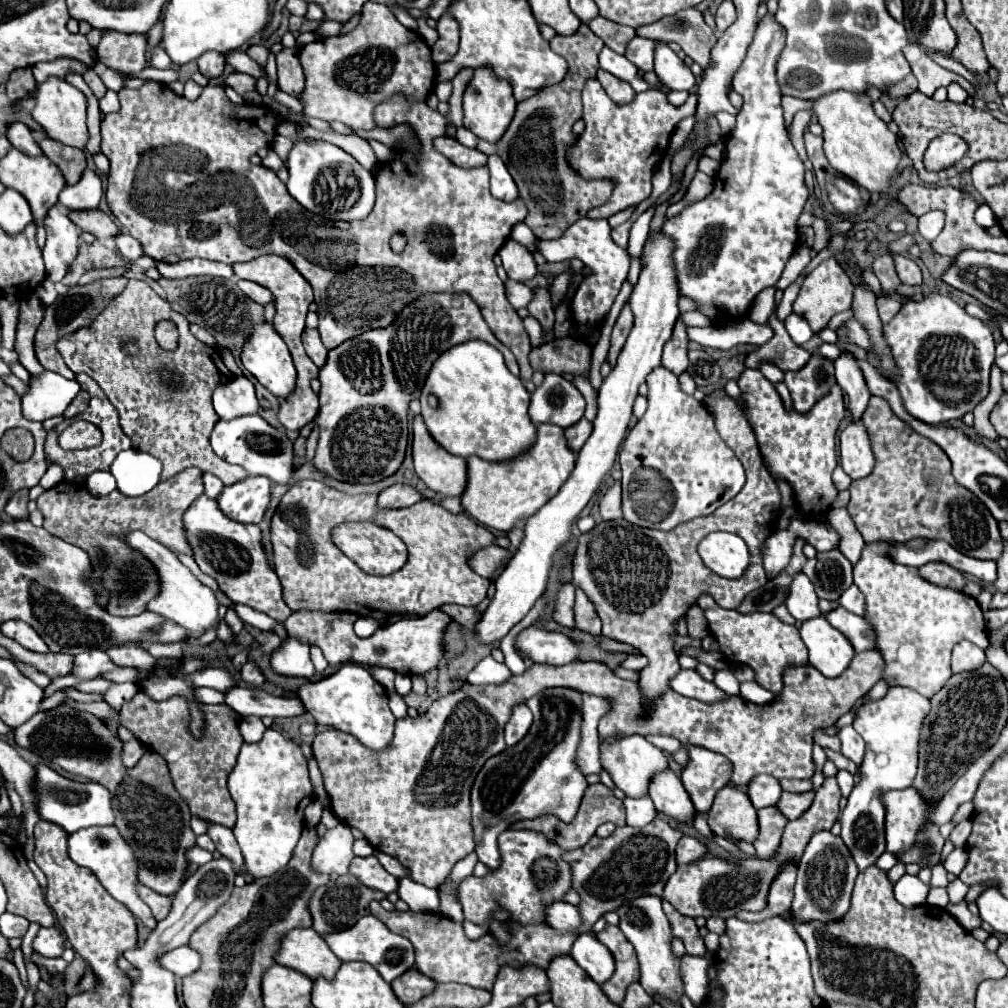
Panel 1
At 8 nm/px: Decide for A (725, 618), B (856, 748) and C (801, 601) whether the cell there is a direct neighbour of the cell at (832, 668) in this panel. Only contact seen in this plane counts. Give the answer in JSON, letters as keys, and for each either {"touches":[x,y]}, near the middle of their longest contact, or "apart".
{"A":{"touches":[804,644]},"B":"apart","C":{"touches":[811,617]}}

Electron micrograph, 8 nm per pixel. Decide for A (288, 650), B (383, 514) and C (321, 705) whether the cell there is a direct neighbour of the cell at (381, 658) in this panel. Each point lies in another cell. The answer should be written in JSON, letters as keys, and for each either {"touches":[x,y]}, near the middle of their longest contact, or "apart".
{"A":{"touches":[299,640]},"B":{"touches":[326,612]},"C":{"touches":[354,663]}}

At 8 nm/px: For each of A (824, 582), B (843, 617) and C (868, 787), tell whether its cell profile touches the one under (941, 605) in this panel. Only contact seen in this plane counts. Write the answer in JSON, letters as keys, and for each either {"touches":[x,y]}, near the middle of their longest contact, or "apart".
{"A":{"touches":[852,574]},"B":{"touches":[872,630]},"C":{"touches":[912,689]}}

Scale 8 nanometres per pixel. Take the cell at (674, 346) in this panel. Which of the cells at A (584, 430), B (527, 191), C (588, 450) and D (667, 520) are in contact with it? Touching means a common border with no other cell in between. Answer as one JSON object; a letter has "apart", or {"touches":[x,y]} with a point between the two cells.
{"A":"apart","B":"apart","C":{"touches":[668,339]},"D":{"touches":[669,369]}}

